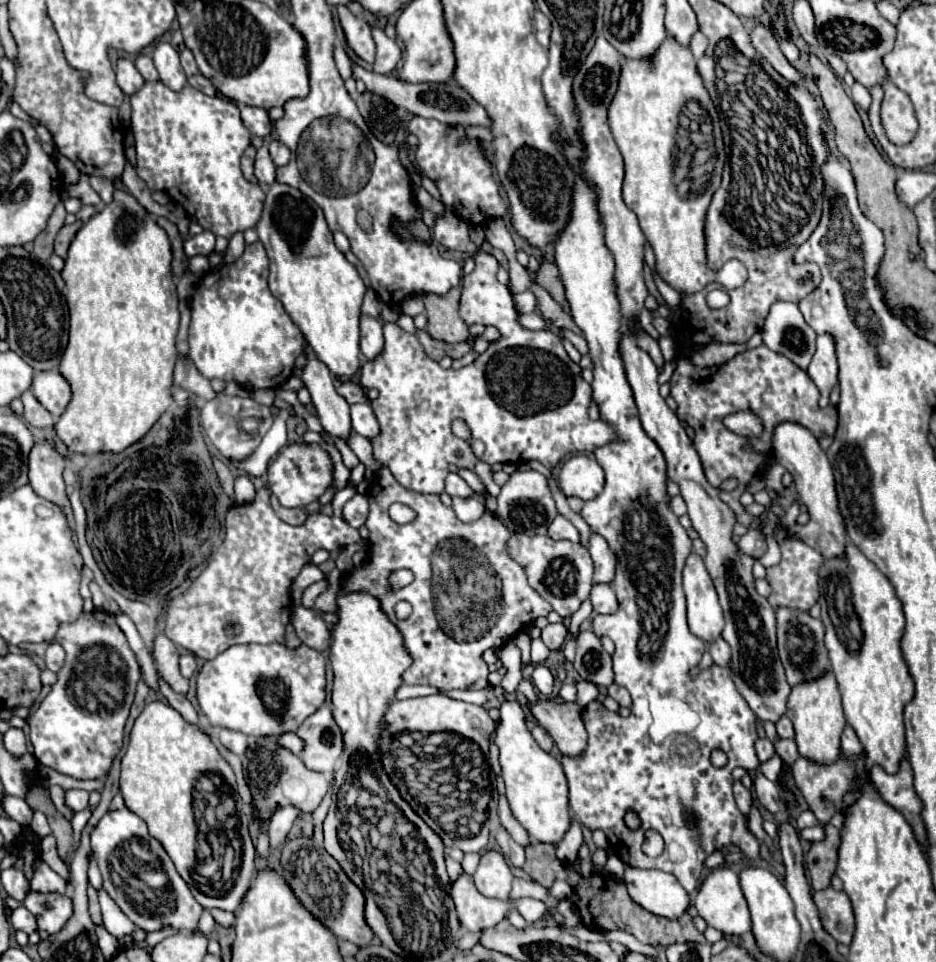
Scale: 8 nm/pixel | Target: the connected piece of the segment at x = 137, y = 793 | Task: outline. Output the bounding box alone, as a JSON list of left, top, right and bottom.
[120,700,235,888]

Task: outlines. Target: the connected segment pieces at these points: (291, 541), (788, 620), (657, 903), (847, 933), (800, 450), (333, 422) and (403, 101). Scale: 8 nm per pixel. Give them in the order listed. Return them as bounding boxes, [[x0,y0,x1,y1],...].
[[164,462,364,660],[776,608,828,682],[624,866,690,920],[814,888,854,944],[772,422,848,558],[302,348,352,440],[354,66,488,126]]

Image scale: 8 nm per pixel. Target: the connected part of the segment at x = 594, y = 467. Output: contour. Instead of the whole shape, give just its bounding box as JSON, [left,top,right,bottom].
[558,454,604,500]

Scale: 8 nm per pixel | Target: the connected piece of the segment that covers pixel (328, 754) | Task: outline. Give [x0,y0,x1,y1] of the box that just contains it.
[296,706,344,772]

